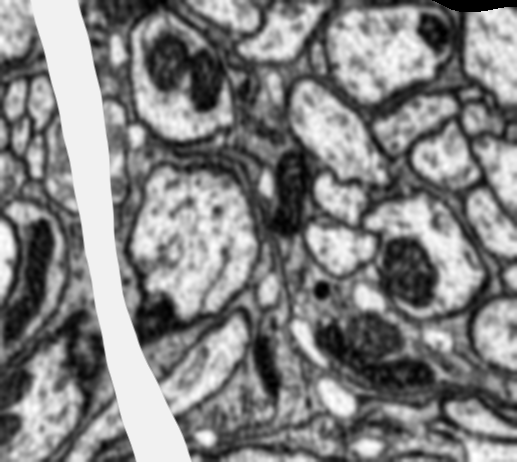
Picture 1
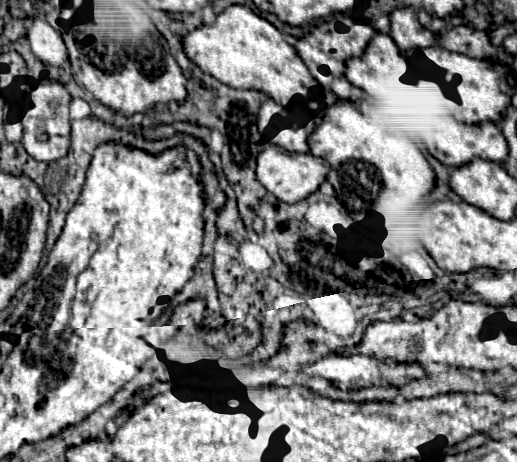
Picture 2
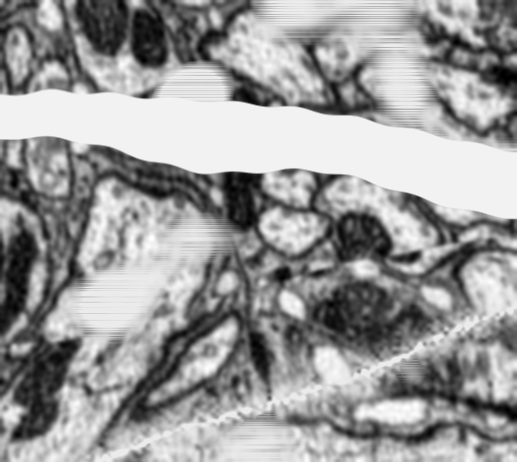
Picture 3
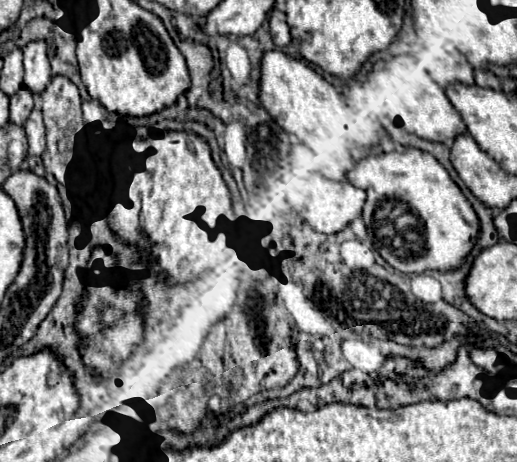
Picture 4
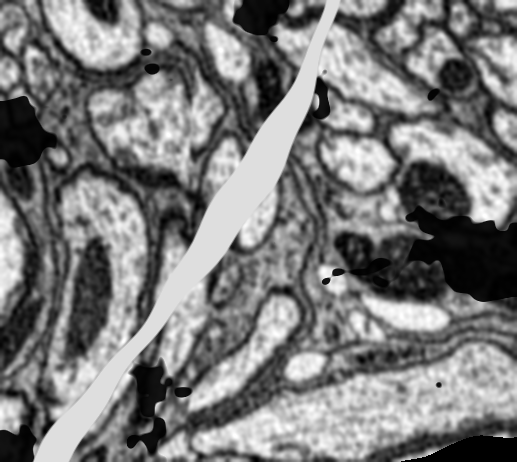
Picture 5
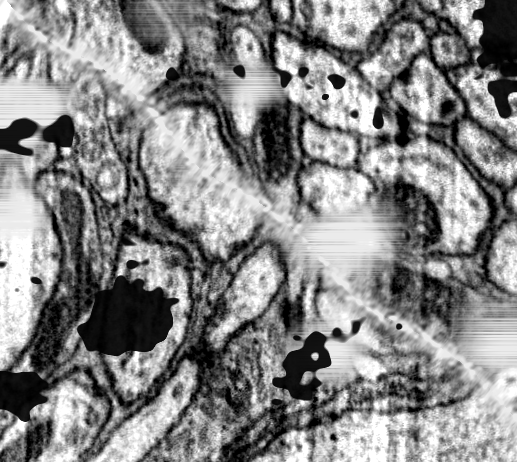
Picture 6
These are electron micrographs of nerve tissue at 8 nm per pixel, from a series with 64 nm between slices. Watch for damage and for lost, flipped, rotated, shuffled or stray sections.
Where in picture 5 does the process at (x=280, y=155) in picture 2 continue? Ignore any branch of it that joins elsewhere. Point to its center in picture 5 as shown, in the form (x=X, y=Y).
(x=363, y=163)

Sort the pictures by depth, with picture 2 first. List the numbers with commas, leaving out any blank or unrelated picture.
2, 3, 1, 4, 6, 5

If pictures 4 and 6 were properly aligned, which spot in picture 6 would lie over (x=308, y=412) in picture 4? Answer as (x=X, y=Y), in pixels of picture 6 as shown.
(x=314, y=421)

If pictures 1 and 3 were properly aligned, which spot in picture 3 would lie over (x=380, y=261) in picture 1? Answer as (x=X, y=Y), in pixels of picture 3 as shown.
(x=341, y=240)

